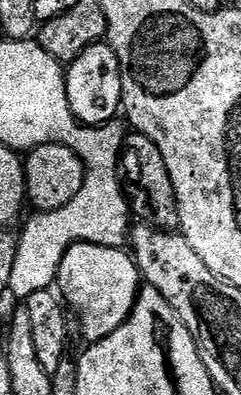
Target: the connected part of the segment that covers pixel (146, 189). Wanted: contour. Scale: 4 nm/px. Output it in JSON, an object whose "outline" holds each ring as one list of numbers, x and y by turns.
{"outline":[[129,133,120,150,118,177,126,191,130,210,136,214,141,223,152,226,156,230,169,232,179,231,178,200,174,192,174,184,170,180,170,172,166,172,166,160,162,160,162,152,158,152,158,144,145,134]]}

